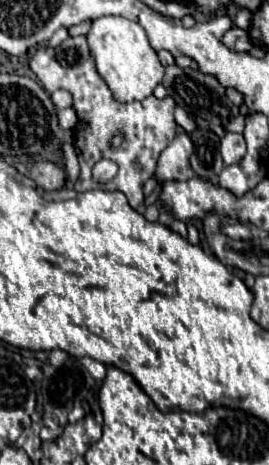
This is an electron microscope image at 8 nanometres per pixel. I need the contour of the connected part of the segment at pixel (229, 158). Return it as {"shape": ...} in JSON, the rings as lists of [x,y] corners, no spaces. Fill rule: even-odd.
{"shape":[[[226,133],[222,137],[220,151],[222,151],[222,157],[224,157],[224,163],[226,165],[238,163],[244,157],[244,153],[246,153],[246,141],[238,133]]]}

